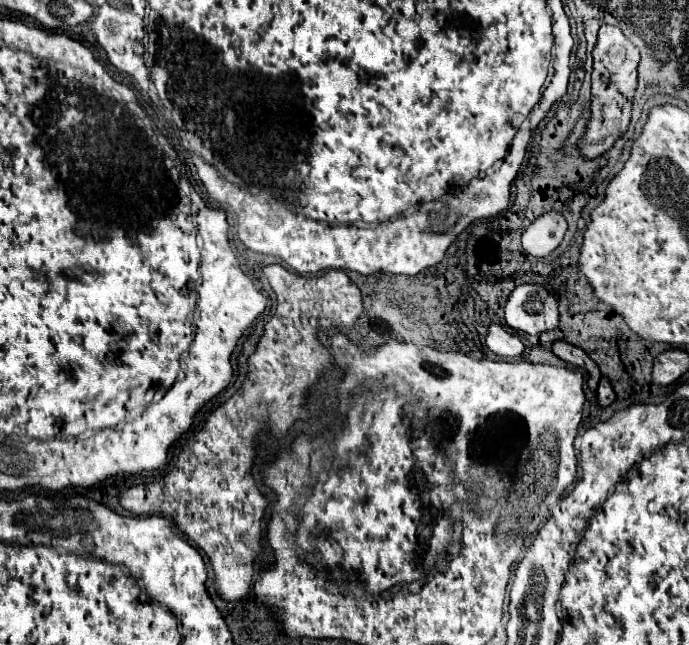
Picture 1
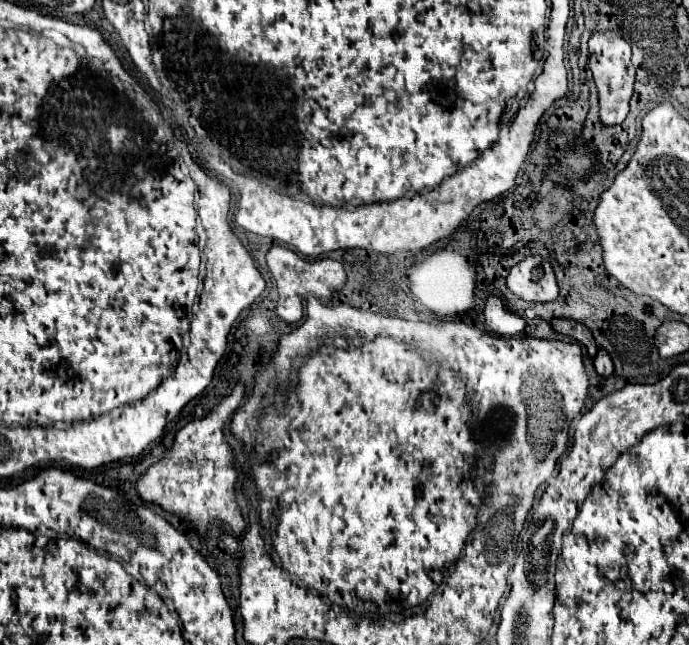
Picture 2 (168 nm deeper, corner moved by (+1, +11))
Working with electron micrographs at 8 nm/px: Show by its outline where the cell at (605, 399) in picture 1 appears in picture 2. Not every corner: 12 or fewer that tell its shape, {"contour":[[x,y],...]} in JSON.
{"contour":[[599,349],[593,365],[603,377],[613,375],[609,355]]}

